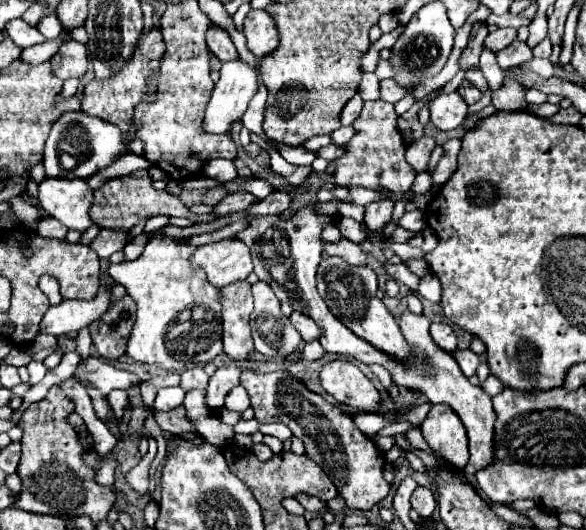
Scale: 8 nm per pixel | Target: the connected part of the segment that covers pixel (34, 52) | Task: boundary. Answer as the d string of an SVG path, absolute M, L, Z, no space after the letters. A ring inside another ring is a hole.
M62 30L58 38L52 38L52 40L44 40L42 44L36 44L36 46L30 46L22 52L22 62L28 62L32 66L40 64L40 62L46 62L50 60L56 52L58 52L58 44L62 44L62 38L70 38L70 30Z

